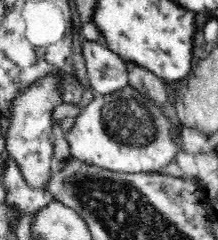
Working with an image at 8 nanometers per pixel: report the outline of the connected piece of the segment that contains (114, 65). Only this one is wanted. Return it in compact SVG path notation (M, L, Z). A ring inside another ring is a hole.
M83 39L81 50L85 58L90 86L97 95L107 94L128 83L123 58L104 43Z

